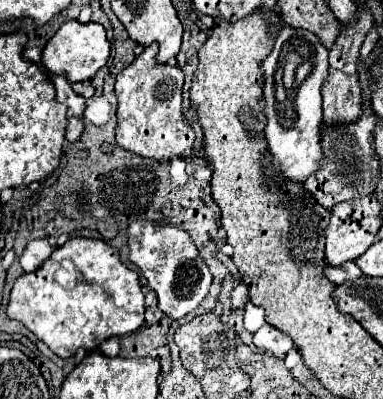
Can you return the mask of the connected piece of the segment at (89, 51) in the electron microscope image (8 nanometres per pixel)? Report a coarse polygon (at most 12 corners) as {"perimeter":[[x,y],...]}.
{"perimeter":[[69,20],[47,42],[43,66],[73,84],[111,54],[95,22]]}

